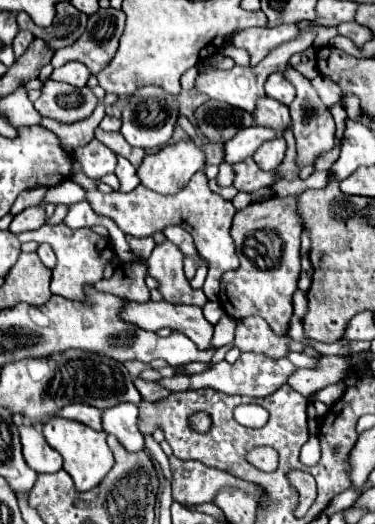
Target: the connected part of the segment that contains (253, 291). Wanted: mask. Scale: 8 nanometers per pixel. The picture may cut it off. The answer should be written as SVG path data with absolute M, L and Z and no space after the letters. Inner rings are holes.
M298 195L268 197L260 203L250 203L238 211L232 223L232 239L240 267L222 275L224 307L230 317L244 319L260 315L276 335L286 335L294 313L292 295L298 289L300 277L300 235L302 217L298 217Z

